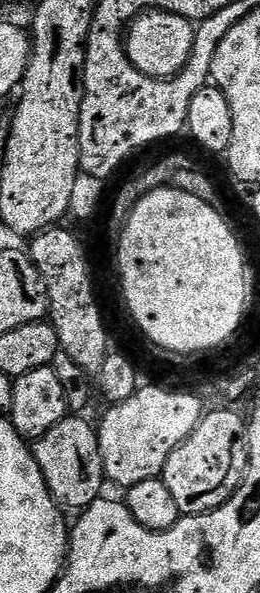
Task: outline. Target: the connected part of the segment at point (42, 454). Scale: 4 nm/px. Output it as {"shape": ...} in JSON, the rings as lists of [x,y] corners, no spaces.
{"shape":[[[69,414],[33,444],[35,461],[52,498],[60,505],[76,510],[88,508],[94,500],[100,499],[102,492],[99,491],[105,485],[99,433],[94,423],[83,418],[79,414]]]}

